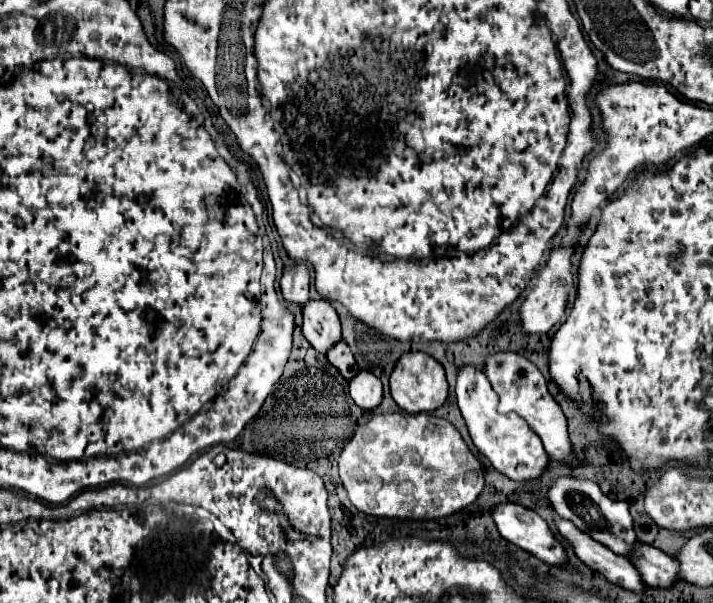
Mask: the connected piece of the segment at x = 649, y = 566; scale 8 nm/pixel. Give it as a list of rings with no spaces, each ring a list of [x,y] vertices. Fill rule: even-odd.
[[[646,542],[632,544],[626,558],[640,572],[642,580],[648,586],[672,586],[678,580],[676,562],[672,560],[672,556],[664,554],[662,550],[650,546]]]

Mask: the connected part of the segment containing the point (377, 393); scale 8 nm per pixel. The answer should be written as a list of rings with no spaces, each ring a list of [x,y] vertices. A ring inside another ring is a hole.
[[[360,370],[350,380],[350,396],[360,408],[376,408],[382,402],[382,382],[366,370]]]

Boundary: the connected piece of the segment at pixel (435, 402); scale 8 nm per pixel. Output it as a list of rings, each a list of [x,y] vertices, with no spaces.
[[[404,352],[390,374],[390,392],[394,402],[410,414],[432,412],[438,406],[442,406],[448,396],[448,382],[444,376],[444,368],[440,362],[436,362],[432,356],[424,352]]]

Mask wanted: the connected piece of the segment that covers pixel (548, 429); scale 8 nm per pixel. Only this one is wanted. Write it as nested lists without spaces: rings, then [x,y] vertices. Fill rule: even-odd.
[[[496,352],[486,356],[484,360],[484,372],[486,378],[490,380],[494,392],[500,398],[500,412],[516,412],[520,414],[528,426],[540,436],[546,452],[562,462],[576,462],[574,454],[572,454],[572,446],[568,440],[568,430],[566,430],[566,416],[560,410],[560,406],[556,404],[556,400],[550,396],[548,386],[544,376],[540,374],[540,370],[526,360],[524,356],[516,354],[516,352]]]

